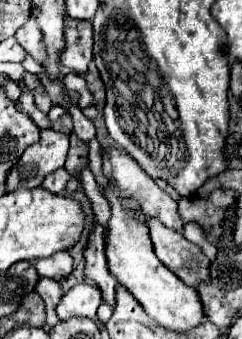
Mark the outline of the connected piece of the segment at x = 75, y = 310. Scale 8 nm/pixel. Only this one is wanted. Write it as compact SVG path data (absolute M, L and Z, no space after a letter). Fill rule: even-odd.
M87 283L71 287L55 307L55 313L61 321L73 317L91 317L95 319L95 311L101 305L101 291L99 287L91 287Z

